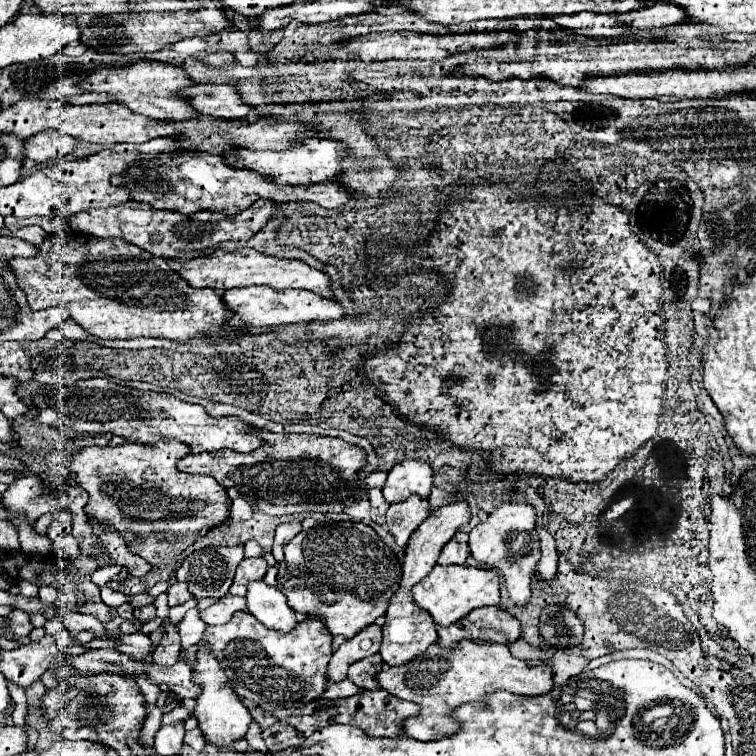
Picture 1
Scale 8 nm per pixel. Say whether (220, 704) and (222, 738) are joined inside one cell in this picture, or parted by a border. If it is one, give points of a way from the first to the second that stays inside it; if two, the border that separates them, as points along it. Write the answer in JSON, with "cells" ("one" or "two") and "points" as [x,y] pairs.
{"cells":"one","points":[[218,721]]}

